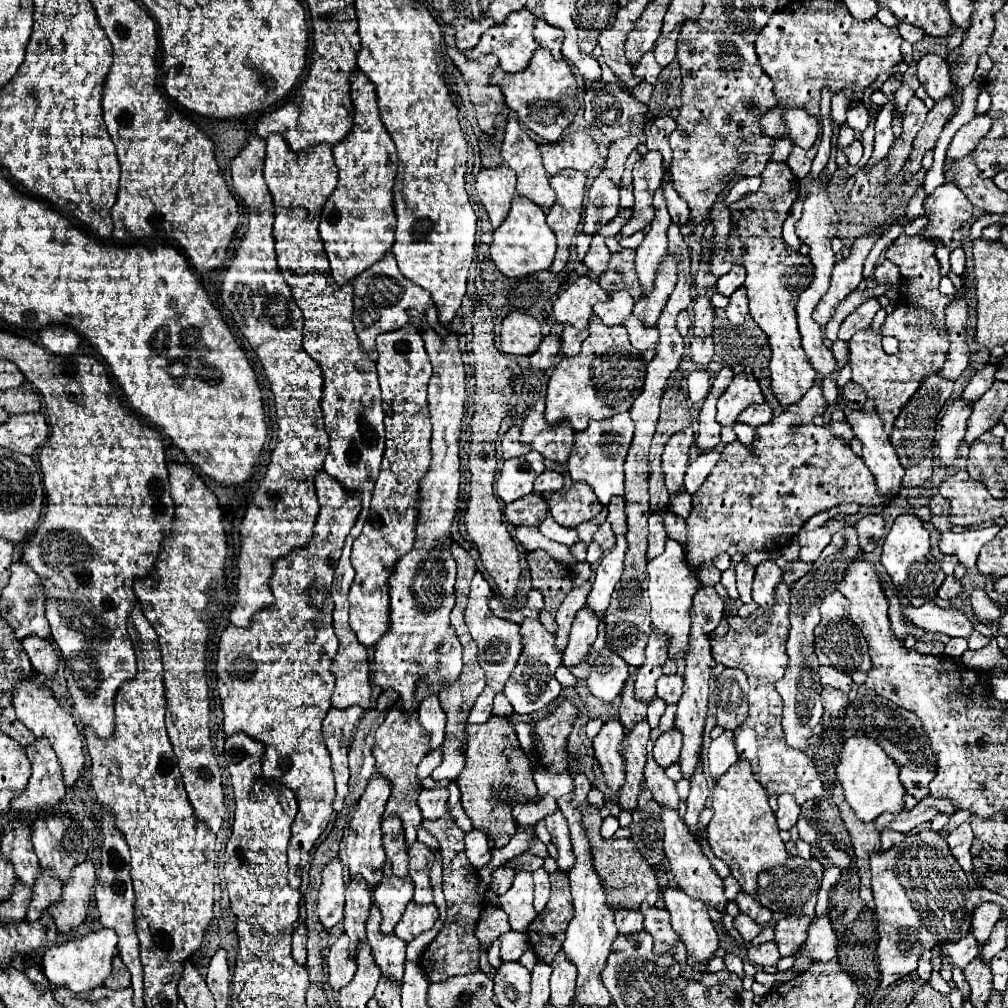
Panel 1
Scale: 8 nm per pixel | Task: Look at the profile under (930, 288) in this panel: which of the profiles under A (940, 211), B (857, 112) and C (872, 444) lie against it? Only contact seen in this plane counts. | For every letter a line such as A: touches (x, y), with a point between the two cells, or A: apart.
A: touches (926, 239)
B: apart
C: touches (882, 422)

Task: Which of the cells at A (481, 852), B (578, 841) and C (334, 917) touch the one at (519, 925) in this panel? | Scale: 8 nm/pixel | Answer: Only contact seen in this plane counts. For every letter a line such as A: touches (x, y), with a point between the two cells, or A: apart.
A: apart
B: apart
C: apart

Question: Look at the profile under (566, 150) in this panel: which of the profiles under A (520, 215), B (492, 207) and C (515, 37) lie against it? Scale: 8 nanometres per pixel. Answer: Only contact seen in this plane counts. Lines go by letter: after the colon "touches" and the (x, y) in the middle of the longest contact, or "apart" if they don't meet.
A: apart
B: apart
C: apart

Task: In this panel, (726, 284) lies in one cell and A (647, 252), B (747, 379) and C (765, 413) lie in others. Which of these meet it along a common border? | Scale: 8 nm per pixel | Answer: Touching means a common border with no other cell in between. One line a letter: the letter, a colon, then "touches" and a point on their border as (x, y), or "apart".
A: apart
B: apart
C: apart

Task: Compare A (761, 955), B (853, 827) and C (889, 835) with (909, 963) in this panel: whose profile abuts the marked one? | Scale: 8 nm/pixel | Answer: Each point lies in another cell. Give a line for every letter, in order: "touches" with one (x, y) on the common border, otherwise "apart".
A: apart
B: touches (870, 878)
C: touches (893, 845)

